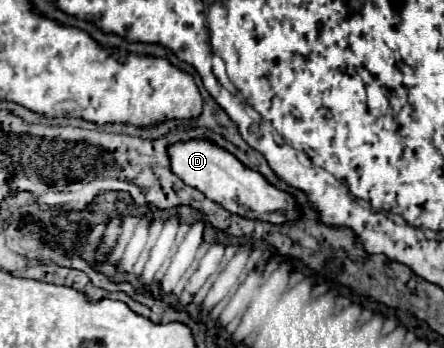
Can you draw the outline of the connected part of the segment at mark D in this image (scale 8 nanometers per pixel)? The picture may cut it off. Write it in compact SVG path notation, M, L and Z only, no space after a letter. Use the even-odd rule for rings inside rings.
M192 138L186 142L176 142L168 146L168 158L172 172L188 186L198 188L206 198L214 200L222 208L242 218L266 220L272 224L296 222L300 218L300 208L296 198L274 184L270 184L260 172L244 166L234 154L220 148L206 138Z

